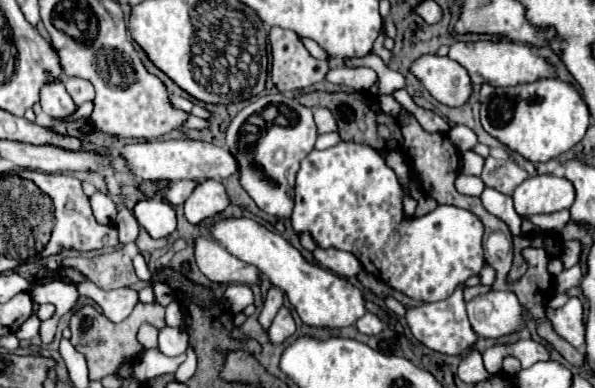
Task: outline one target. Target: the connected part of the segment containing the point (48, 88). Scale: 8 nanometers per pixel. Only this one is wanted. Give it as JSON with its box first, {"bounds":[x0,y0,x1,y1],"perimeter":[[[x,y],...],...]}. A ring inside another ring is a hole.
{"bounds":[41,83,75,119],"perimeter":[[[63,83],[45,85],[41,89],[41,105],[43,105],[43,111],[53,119],[67,117],[67,115],[71,115],[75,111],[75,103],[69,97]]]}

